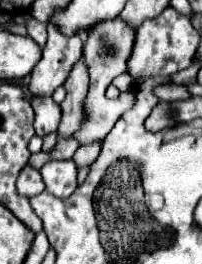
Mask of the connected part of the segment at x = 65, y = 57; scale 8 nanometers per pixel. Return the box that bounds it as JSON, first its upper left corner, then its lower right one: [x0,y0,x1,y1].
[29,25,83,95]

